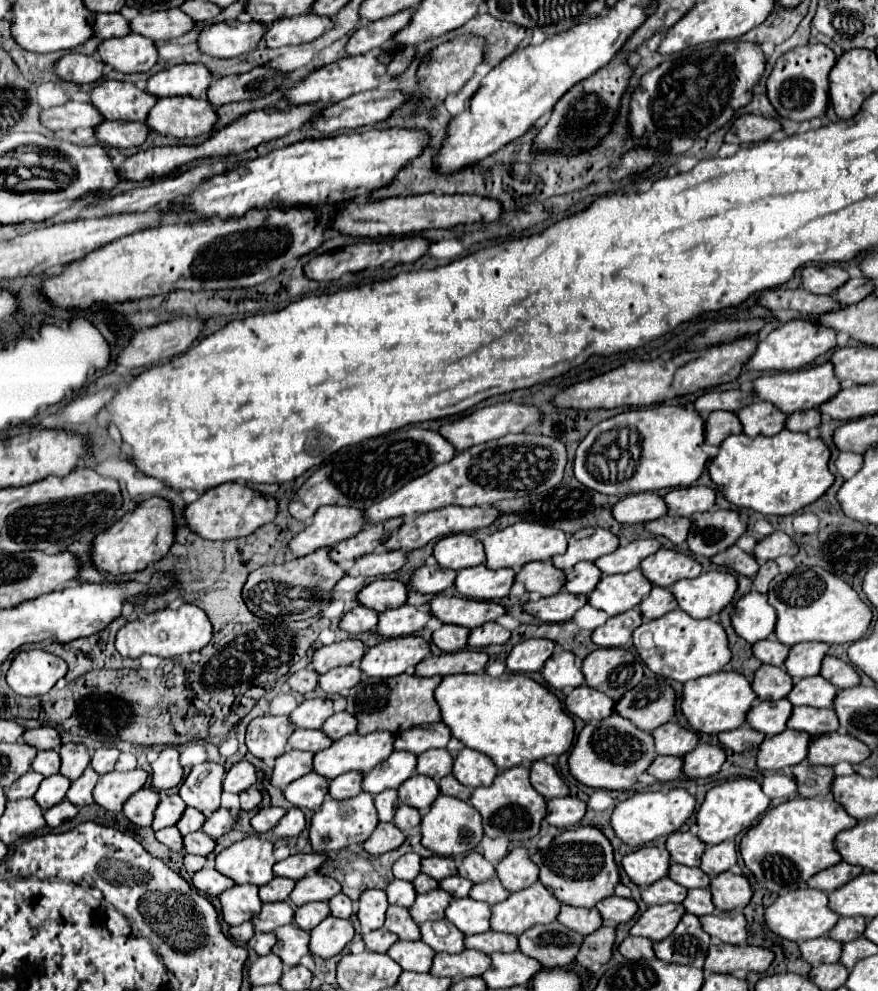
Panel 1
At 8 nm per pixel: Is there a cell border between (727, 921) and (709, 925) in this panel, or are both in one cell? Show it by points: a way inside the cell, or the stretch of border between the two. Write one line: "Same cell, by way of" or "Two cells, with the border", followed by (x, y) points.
Same cell, by way of (718, 922)

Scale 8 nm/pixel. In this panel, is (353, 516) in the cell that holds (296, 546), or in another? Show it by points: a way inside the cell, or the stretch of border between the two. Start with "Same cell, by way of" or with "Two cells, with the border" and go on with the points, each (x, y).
Same cell, by way of (322, 533)

